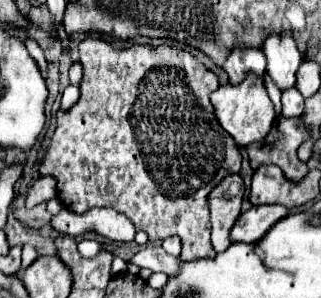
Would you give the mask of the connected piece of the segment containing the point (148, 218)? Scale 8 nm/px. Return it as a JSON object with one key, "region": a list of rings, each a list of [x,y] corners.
{"region":[[[84,39],[78,49],[80,49],[80,63],[84,69],[84,77],[80,83],[82,95],[70,111],[66,111],[66,113],[58,111],[56,129],[50,137],[50,145],[46,149],[46,155],[38,167],[40,175],[52,175],[58,181],[58,185],[56,185],[58,199],[62,201],[62,205],[66,209],[70,209],[74,213],[86,213],[92,207],[114,207],[116,211],[124,213],[134,223],[134,227],[138,231],[144,231],[148,235],[148,241],[160,241],[164,237],[178,235],[182,241],[182,253],[180,253],[182,261],[194,261],[194,259],[204,259],[204,257],[212,259],[216,255],[216,251],[212,249],[212,243],[210,243],[208,195],[226,175],[238,173],[240,165],[242,165],[242,157],[240,157],[240,151],[238,151],[234,139],[230,139],[230,135],[226,135],[226,131],[222,131],[220,123],[216,121],[214,107],[208,99],[208,95],[218,89],[218,77],[212,71],[208,71],[192,53],[182,51],[178,47],[134,45],[130,49],[116,49],[110,43],[100,41],[100,39]]]}

